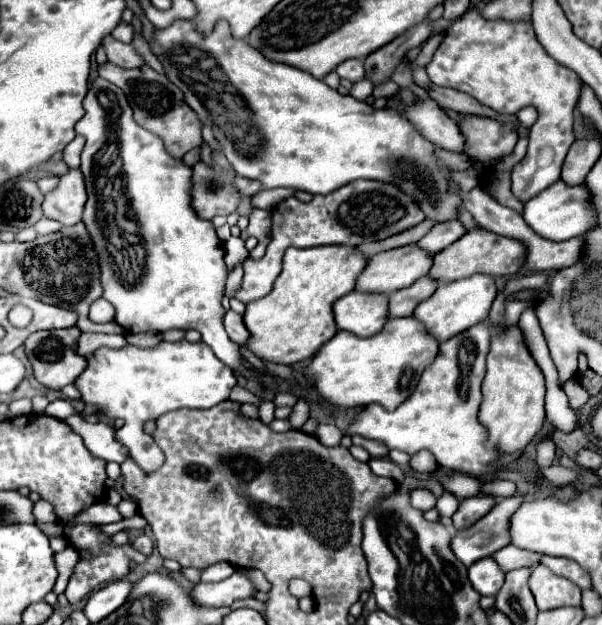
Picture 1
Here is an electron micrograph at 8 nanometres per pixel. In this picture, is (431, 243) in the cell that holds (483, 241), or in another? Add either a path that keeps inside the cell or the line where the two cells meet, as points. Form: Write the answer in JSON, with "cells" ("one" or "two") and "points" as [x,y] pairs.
{"cells":"two","points":[[432,255],[441,252],[441,250],[450,246],[453,242],[459,240],[466,232]]}

